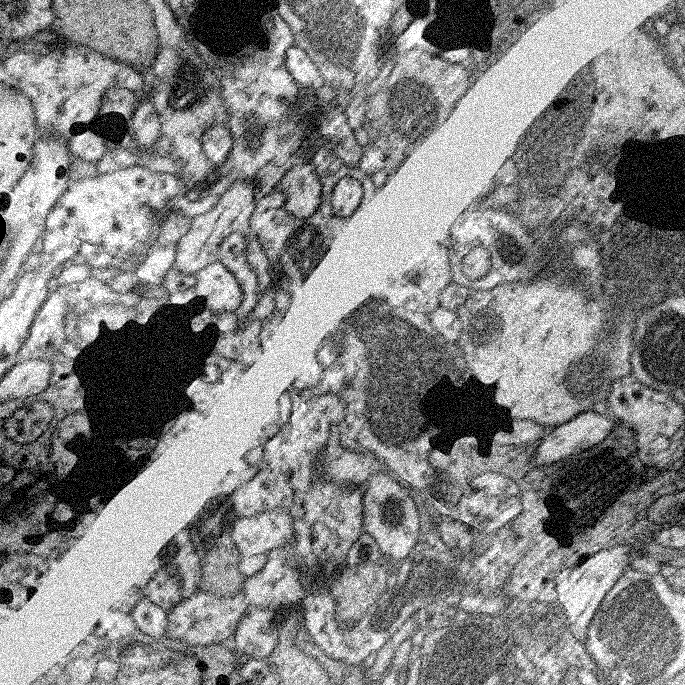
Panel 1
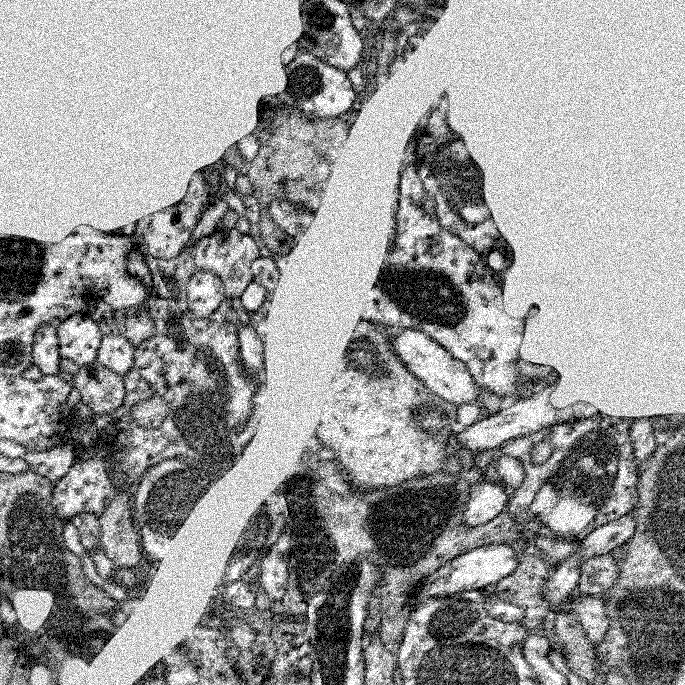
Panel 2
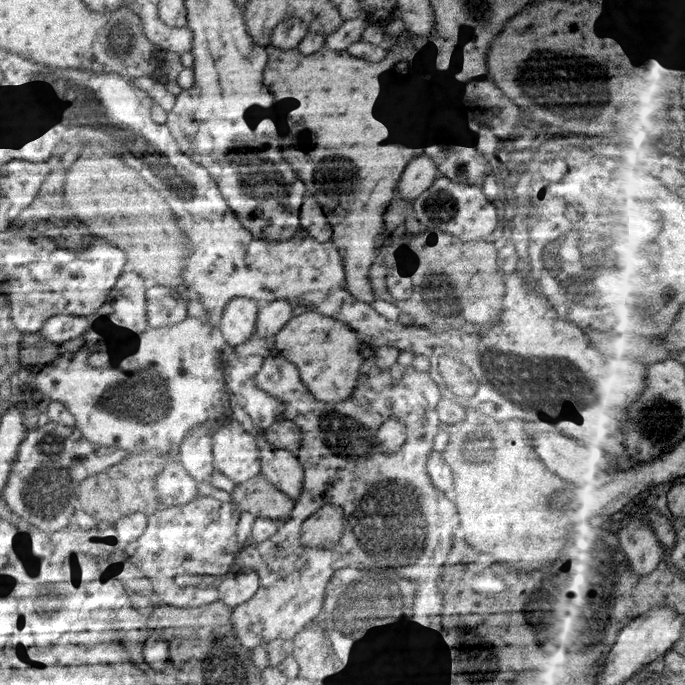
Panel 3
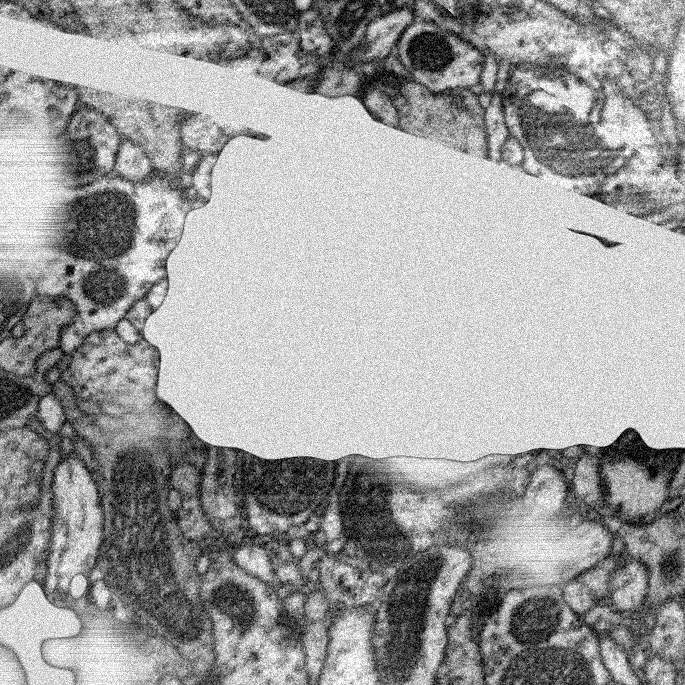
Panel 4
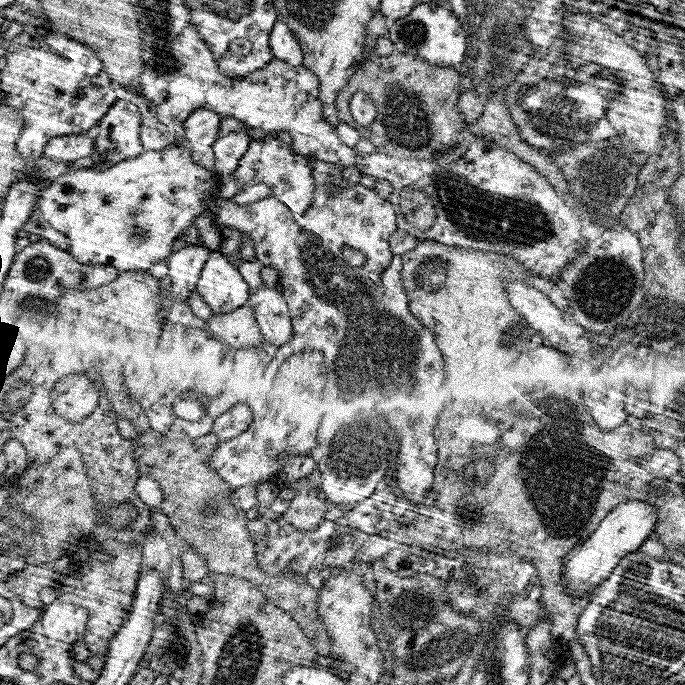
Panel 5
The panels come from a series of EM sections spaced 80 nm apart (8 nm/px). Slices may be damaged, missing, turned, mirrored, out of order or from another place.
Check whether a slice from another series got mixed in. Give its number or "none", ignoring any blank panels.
none

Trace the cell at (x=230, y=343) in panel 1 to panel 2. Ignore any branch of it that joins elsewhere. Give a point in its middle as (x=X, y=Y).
(x=104, y=391)

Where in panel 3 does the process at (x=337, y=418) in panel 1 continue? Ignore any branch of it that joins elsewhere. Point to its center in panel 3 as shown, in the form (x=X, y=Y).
(x=321, y=531)

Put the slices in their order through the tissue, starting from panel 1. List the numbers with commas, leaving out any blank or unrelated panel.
1, 5, 3, 2, 4

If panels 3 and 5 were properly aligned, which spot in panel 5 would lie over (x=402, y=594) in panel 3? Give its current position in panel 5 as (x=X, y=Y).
(x=397, y=439)

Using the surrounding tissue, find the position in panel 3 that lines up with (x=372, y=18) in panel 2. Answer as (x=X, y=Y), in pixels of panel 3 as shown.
(x=501, y=138)

